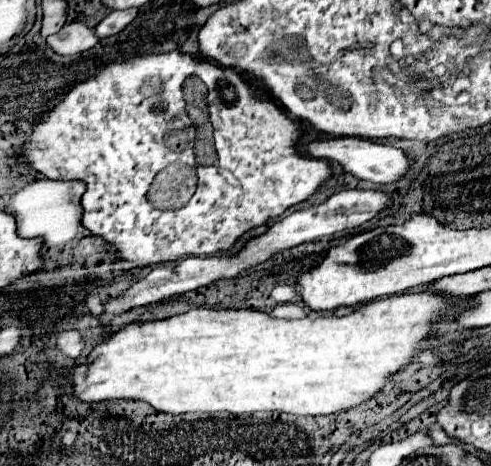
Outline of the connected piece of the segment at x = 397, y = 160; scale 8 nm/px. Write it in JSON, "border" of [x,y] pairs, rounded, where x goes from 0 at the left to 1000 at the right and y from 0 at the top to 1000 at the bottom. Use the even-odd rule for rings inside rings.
{"border":[[[695,294],[695,298],[666,298],[666,303],[637,303],[625,311],[625,333],[633,337],[650,337],[650,341],[670,341],[690,350],[707,371],[756,388],[764,397],[788,397],[788,393],[809,393],[813,384],[821,384],[837,354],[841,341],[833,341],[817,320],[792,315],[792,311],[776,311],[764,303],[747,303],[747,298],[731,298],[731,294]]]}

